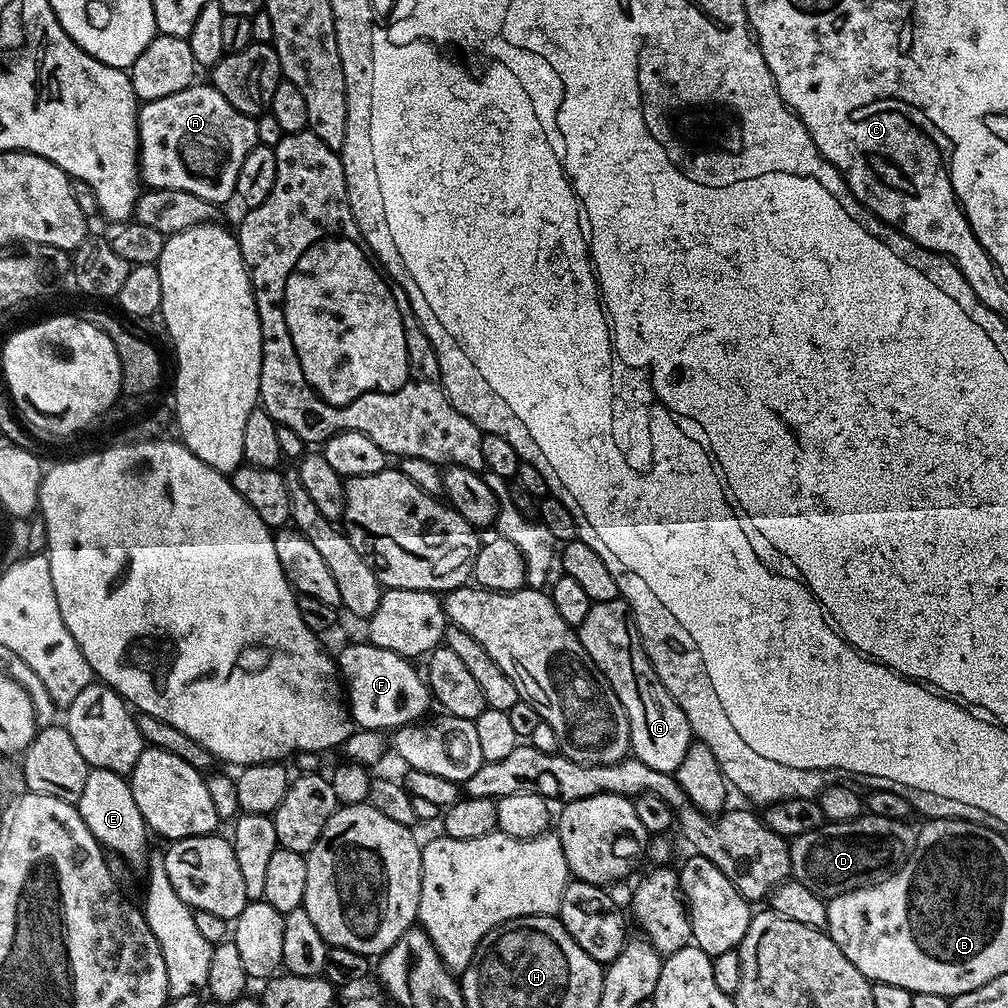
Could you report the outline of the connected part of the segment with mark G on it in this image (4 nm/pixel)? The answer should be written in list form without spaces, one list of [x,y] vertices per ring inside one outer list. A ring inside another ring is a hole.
[[[623,598],[593,603],[590,614],[586,614],[584,621],[578,625],[578,635],[586,654],[590,654],[590,658],[596,663],[600,673],[610,682],[614,694],[618,694],[618,702],[622,702],[626,710],[632,743],[631,755],[635,759],[646,762],[650,770],[675,774],[678,766],[682,766],[682,758],[686,758],[686,750],[694,742],[694,733],[686,714],[666,690],[666,686],[662,686],[654,666],[648,661],[636,629],[636,620],[632,617],[632,608]]]

